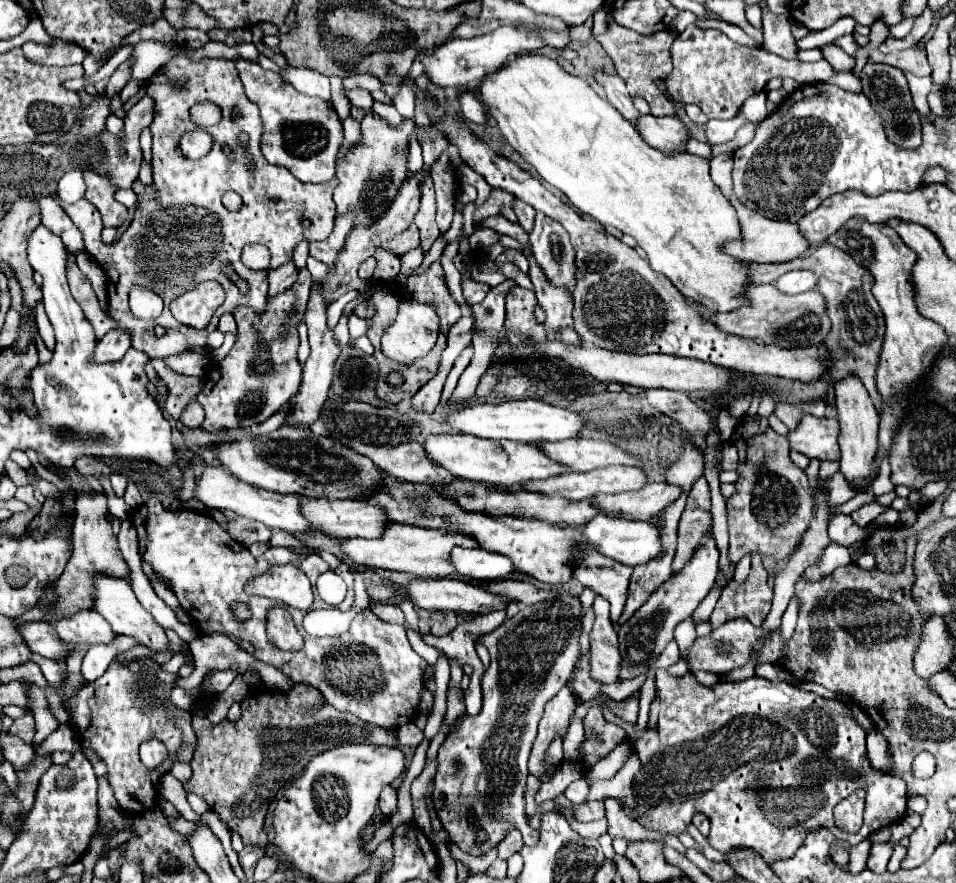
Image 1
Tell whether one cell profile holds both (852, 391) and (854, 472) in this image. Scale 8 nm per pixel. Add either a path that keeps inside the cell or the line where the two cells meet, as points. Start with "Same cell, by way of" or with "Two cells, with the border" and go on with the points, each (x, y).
Same cell, by way of (853, 430), (856, 464)

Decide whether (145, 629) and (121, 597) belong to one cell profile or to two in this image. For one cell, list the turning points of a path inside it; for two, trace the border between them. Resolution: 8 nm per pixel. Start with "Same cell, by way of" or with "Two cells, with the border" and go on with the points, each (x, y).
Same cell, by way of (131, 615)

